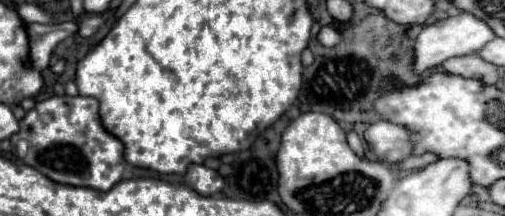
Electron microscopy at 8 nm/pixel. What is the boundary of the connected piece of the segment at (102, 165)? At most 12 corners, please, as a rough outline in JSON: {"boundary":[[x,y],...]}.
{"boundary":[[52,96],[20,120],[24,164],[108,190],[126,168],[98,100]]}

